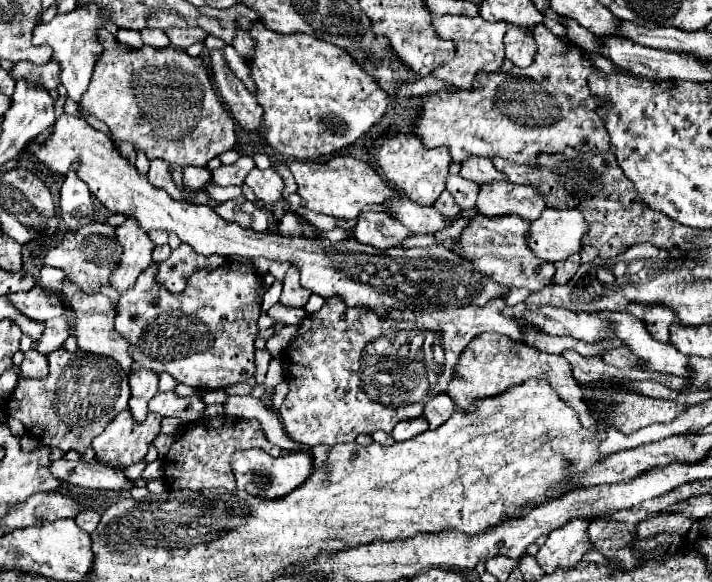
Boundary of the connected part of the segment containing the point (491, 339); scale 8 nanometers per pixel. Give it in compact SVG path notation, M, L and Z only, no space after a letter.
M481 334L477 336L461 354L457 374L463 380L451 382L449 396L455 400L457 406L463 410L475 410L475 400L503 394L509 386L517 384L517 378L541 378L551 384L553 390L579 414L581 426L587 426L587 430L595 430L595 418L591 418L587 406L589 406L589 392L579 386L571 374L571 364L561 354L545 354L537 348L531 348L527 344L515 342L501 334Z

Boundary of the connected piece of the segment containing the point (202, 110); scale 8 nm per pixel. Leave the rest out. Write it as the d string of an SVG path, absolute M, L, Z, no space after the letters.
M99 30L99 36L101 36L101 44L103 44L105 50L103 50L101 58L97 60L95 70L93 70L93 76L91 76L91 84L89 84L87 92L83 94L83 100L81 100L81 110L83 110L83 112L93 114L93 116L97 116L99 120L103 120L103 122L111 128L111 134L113 134L115 138L127 140L127 142L139 146L139 148L147 154L149 160L161 158L161 160L165 160L169 166L181 166L181 168L185 168L185 166L197 166L197 168L205 168L209 160L217 158L219 154L223 154L223 152L227 152L227 150L233 150L233 146L235 146L235 120L227 114L225 104L221 104L217 92L211 88L209 68L203 66L203 60L201 60L201 58L191 58L191 56L187 56L185 52L175 50L173 46L161 48L161 50L153 50L151 46L143 46L141 50L125 50L121 44L115 42L115 38L113 38L111 32Z

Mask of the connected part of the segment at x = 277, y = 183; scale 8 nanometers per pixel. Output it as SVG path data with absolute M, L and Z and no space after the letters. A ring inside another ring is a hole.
M273 168L251 170L249 176L245 178L245 184L255 192L257 198L265 200L267 204L273 204L275 200L279 200L285 188L285 184L281 186L281 176Z

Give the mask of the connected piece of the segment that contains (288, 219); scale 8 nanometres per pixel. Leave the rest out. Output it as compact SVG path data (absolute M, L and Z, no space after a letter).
M285 214L279 222L279 234L283 236L301 236L301 222L297 214Z

